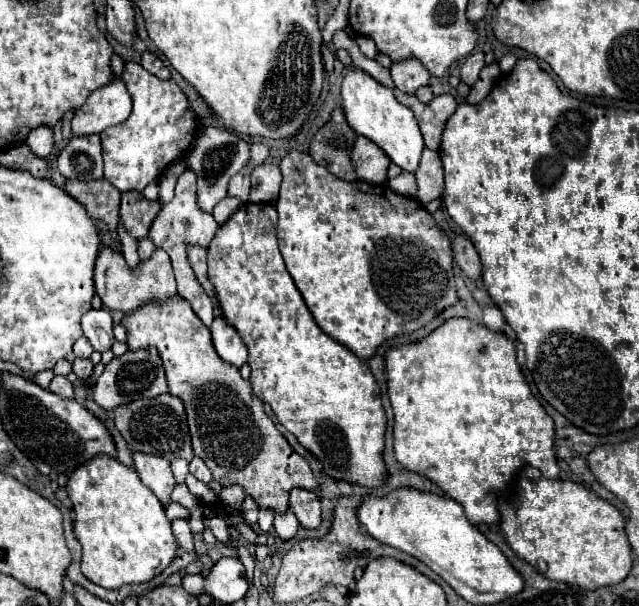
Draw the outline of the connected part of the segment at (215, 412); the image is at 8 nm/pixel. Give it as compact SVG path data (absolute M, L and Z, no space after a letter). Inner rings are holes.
M176 296L172 302L164 304L146 304L142 310L136 310L128 314L122 324L128 328L128 348L158 348L164 368L170 392L184 398L186 410L188 410L188 424L192 434L192 448L198 458L202 458L208 468L214 474L214 480L222 486L240 484L244 488L246 496L252 496L252 500L260 508L272 508L278 514L284 514L288 510L288 496L292 488L306 488L312 492L320 492L320 484L314 478L308 462L292 450L292 446L286 442L286 438L280 434L276 424L266 416L262 400L252 392L252 386L248 380L244 380L236 366L228 366L218 354L212 350L212 340L208 338L208 328L192 314L192 308L184 298Z

